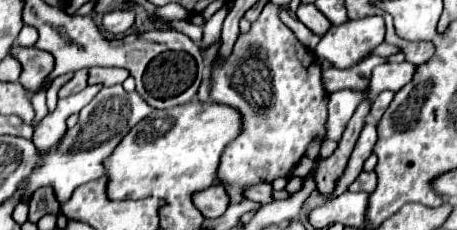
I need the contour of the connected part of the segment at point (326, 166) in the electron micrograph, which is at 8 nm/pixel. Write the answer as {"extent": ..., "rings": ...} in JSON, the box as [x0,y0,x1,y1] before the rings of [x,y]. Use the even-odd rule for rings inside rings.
{"extent":[312,102,370,198],"rings":[[[362,102],[354,116],[350,118],[344,134],[342,134],[342,140],[338,144],[338,148],[334,150],[334,154],[330,158],[318,158],[314,162],[314,170],[312,170],[312,178],[316,178],[316,190],[328,198],[334,196],[334,190],[336,190],[336,182],[340,180],[340,176],[344,174],[346,166],[348,166],[348,160],[350,160],[350,152],[358,140],[358,134],[364,126],[364,118],[366,114],[370,112],[370,104],[368,102]]]}

